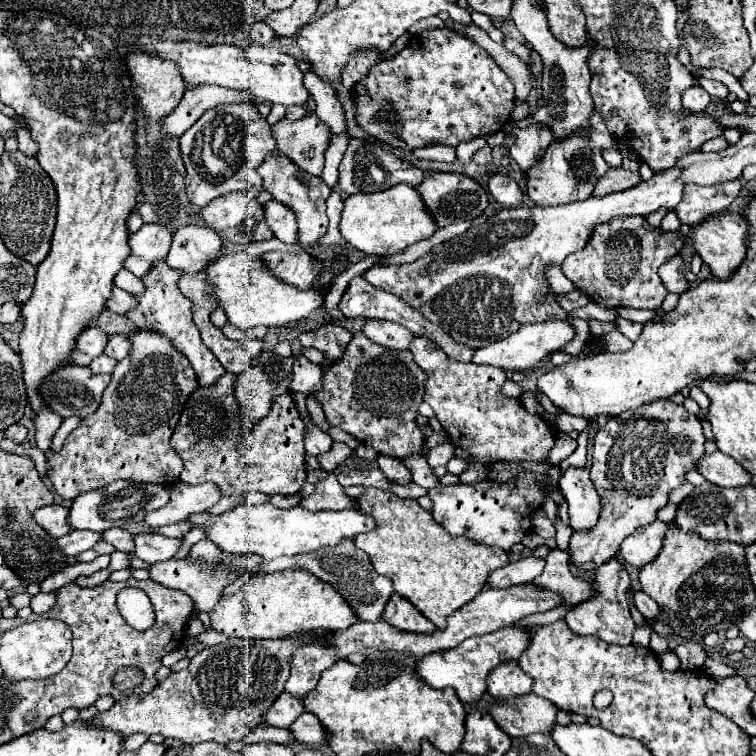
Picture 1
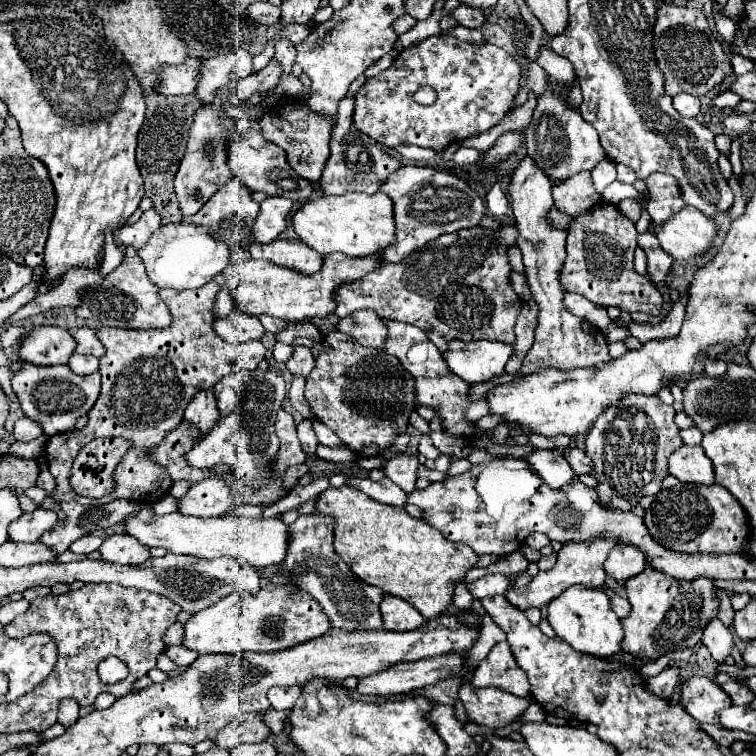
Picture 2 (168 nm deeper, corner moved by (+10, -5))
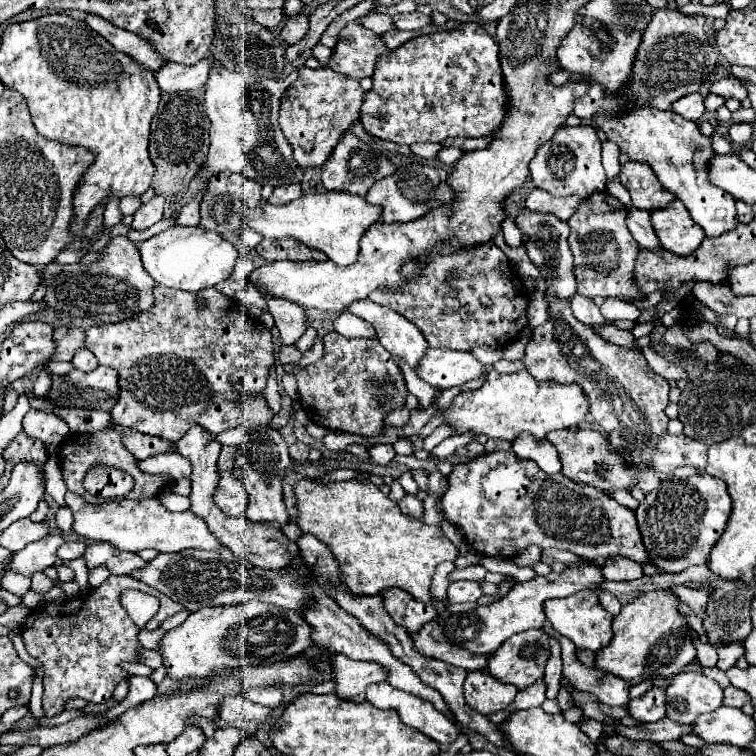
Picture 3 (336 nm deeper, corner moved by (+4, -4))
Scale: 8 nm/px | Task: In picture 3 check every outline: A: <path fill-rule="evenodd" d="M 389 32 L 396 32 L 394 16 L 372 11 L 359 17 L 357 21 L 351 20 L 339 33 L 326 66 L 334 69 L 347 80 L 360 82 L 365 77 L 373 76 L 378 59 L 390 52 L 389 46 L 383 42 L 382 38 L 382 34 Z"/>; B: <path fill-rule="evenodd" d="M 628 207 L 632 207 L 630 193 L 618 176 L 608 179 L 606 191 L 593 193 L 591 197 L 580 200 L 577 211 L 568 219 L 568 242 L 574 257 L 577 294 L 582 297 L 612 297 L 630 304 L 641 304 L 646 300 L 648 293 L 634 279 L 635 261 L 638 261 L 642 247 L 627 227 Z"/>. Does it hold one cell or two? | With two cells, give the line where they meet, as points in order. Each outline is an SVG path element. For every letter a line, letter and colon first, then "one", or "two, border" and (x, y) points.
A: two, border (358, 21), (370, 28), (381, 34)
B: two, border (606, 190), (617, 198), (627, 208)

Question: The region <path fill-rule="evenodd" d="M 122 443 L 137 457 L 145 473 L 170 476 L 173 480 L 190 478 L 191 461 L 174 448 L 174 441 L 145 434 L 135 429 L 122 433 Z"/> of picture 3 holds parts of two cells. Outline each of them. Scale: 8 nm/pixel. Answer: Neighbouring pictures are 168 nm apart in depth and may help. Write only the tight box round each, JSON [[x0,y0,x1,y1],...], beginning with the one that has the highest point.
[[122,429,175,460],[138,449,192,480]]

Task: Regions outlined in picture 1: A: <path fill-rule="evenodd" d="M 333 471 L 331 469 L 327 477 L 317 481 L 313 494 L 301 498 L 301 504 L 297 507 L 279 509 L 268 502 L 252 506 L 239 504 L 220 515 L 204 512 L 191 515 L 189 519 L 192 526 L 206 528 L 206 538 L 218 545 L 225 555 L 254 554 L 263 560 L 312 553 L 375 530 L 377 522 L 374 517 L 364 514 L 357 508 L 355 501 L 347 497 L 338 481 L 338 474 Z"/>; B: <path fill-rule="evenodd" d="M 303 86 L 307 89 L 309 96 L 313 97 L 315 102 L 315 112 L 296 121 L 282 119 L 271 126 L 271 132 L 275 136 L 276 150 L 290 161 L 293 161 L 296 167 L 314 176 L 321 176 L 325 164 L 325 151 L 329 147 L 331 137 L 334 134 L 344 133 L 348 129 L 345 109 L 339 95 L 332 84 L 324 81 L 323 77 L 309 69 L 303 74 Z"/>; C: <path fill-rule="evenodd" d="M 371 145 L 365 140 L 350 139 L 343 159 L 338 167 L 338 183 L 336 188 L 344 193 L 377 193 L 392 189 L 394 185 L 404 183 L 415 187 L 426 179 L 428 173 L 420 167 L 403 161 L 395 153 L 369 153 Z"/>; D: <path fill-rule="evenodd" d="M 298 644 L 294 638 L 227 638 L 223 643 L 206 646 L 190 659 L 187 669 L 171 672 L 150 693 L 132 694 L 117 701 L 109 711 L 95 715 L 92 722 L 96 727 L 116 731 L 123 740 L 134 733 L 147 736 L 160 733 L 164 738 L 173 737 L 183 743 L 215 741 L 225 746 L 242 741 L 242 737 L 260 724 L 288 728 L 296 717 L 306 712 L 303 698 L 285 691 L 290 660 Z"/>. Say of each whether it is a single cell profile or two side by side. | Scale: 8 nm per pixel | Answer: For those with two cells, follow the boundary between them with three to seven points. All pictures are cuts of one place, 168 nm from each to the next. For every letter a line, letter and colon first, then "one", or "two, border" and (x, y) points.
A: two, border (300, 506), (312, 511), (322, 511), (324, 509), (337, 510), (356, 506)
B: two, border (314, 112), (324, 123), (333, 134)
C: one
D: two, border (284, 689), (263, 714), (264, 723)

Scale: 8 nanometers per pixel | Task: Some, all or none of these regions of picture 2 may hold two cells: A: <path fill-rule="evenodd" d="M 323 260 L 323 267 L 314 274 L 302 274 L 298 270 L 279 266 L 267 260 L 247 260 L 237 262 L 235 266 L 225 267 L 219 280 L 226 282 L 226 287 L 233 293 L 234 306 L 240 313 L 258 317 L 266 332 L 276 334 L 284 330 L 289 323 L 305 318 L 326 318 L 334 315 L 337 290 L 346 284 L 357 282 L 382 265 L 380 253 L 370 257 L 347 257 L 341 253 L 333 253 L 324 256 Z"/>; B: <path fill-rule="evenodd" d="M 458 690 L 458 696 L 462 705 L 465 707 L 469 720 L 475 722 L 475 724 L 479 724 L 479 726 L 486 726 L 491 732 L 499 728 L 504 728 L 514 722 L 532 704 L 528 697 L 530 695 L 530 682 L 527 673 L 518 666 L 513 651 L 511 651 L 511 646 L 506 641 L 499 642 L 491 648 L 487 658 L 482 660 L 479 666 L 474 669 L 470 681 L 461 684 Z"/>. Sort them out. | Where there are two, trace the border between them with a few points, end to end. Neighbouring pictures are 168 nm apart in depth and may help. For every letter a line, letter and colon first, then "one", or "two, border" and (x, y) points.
A: two, border (258, 317), (262, 313), (266, 313), (289, 322)
B: two, border (470, 681), (472, 685), (477, 687), (493, 685), (515, 695), (527, 697)

